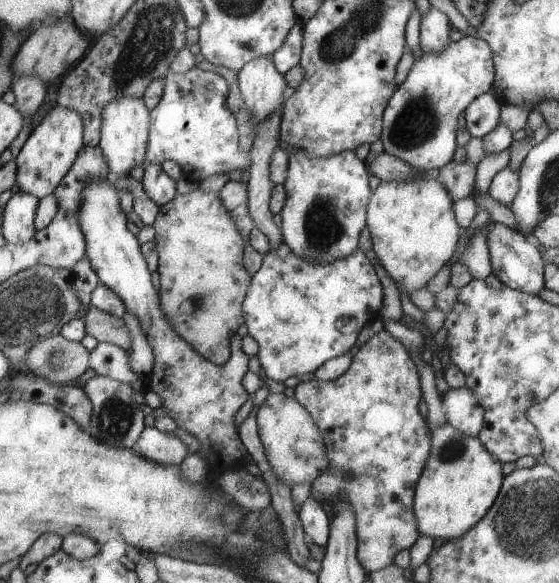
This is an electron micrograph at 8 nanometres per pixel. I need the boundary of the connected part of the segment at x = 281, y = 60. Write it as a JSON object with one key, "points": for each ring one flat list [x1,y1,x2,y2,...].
{"points":[[299,19,291,25,281,46,271,55,271,61,277,73,283,76,291,67,299,63,301,57,301,39,303,22]]}

